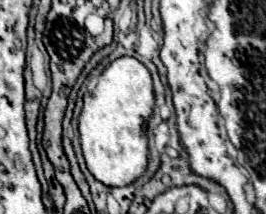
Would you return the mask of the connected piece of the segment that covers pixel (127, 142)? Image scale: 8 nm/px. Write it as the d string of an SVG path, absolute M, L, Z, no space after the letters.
M136 57L114 59L98 77L92 93L84 95L80 113L80 143L88 171L106 187L124 187L146 171L146 123L154 107L152 77Z

